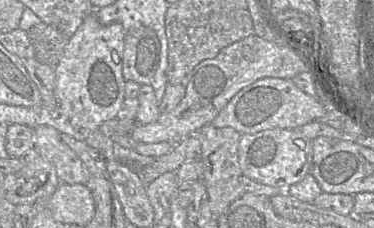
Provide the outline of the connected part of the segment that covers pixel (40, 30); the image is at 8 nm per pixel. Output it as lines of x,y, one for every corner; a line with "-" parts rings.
42,21
30,27
27,33
36,59
42,64
56,67
69,37

